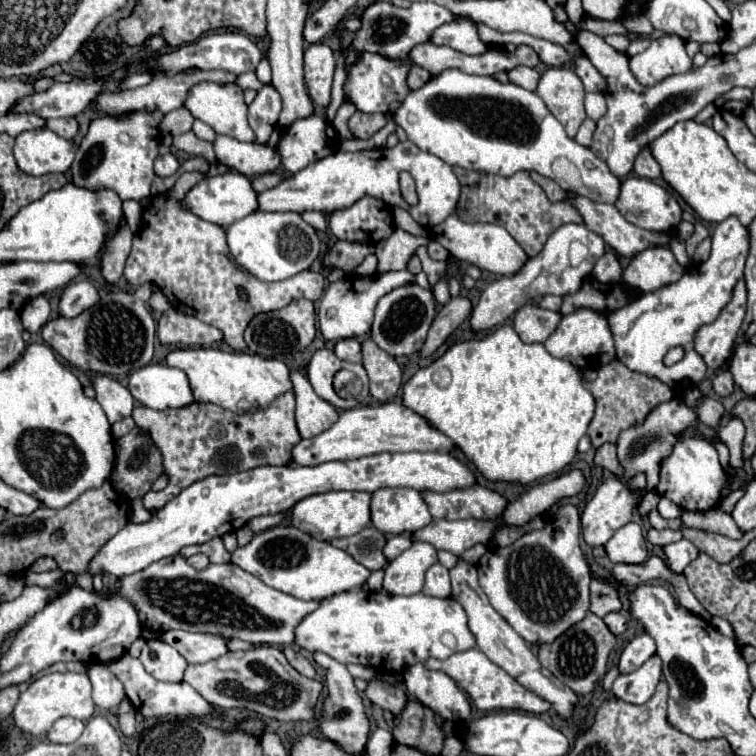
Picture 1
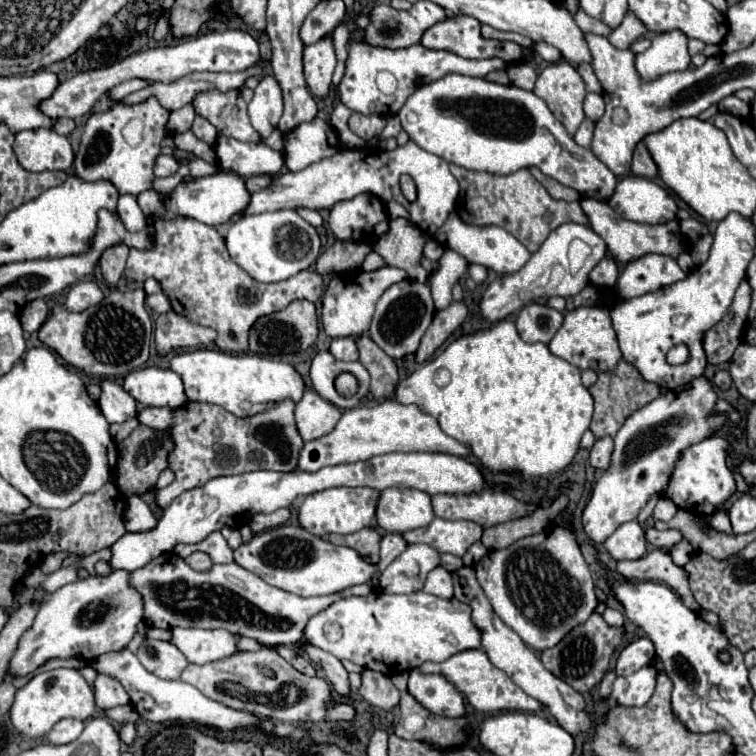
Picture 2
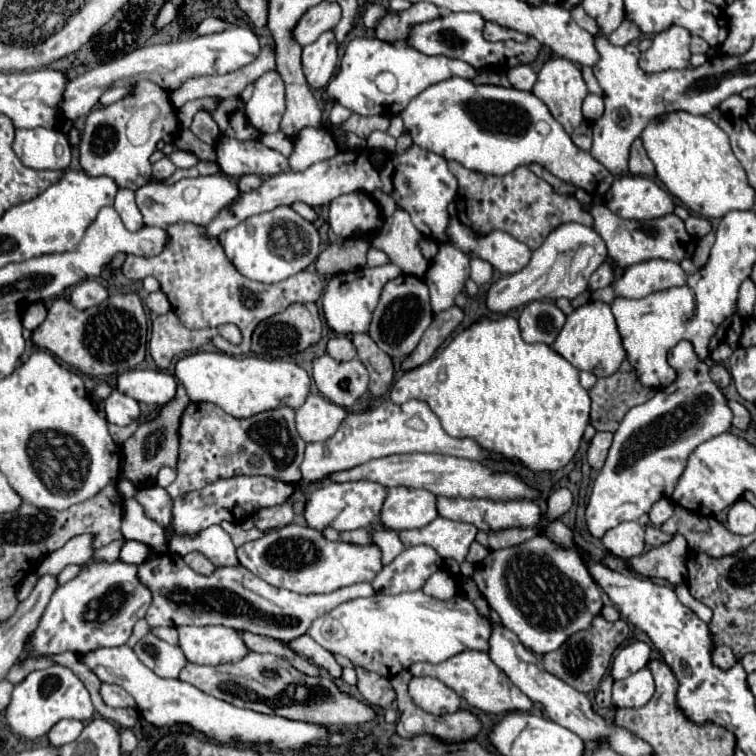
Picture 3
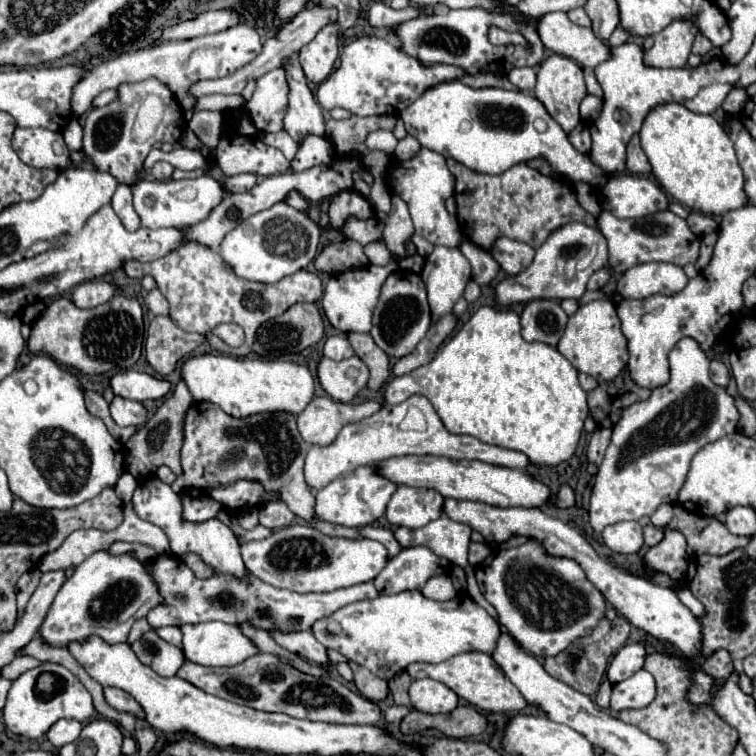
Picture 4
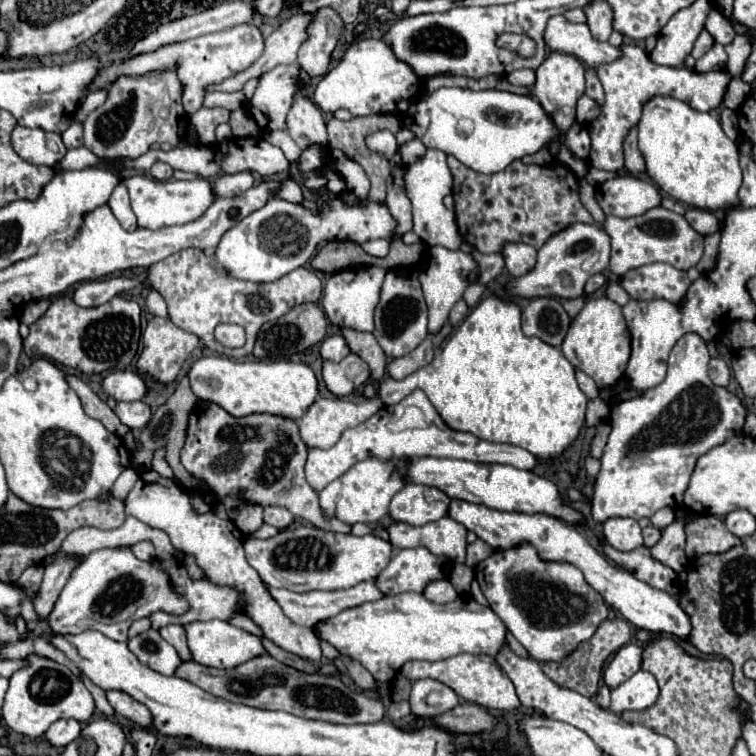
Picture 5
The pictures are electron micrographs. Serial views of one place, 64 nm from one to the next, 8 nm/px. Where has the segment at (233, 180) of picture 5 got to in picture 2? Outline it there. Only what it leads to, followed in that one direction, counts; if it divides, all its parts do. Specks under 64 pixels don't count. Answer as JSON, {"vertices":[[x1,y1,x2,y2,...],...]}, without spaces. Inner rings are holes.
{"vertices":[[250,176,246,178,246,188,252,192,252,190,262,190,264,186,268,186,268,182,272,182,270,176]]}

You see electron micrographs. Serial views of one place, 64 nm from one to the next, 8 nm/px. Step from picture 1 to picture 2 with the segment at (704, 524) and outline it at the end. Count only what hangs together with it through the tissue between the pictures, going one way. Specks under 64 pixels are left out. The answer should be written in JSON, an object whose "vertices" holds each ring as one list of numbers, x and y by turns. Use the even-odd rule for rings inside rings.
{"vertices":[[722,510,716,512,716,514,712,514,712,516,706,516,706,520,710,522,712,528,716,528,716,530,720,530,720,532,726,532,726,534,732,534,730,520,728,520,728,516,726,516]]}

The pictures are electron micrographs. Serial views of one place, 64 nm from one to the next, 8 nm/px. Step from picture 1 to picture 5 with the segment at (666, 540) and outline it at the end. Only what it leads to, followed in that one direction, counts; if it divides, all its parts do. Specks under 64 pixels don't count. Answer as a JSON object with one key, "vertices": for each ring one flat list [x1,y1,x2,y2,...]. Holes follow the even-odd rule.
{"vertices":[[646,526,644,530,642,530,642,536,644,536,644,546,646,548,652,548,658,540,660,540,660,536,662,536,662,532,656,528,656,526]]}

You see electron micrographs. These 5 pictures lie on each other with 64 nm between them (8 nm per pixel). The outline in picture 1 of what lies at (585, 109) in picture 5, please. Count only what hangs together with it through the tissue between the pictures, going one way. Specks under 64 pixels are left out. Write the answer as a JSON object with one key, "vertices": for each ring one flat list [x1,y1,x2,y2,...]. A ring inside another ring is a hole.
{"vertices":[[586,94,584,108,586,108,588,118,600,120,606,114,606,100,604,100,602,94]]}

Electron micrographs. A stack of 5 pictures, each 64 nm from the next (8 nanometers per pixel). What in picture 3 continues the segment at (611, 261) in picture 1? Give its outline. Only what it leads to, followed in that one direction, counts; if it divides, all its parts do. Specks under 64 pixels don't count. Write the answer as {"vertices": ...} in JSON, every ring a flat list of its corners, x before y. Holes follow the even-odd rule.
{"vertices":[[604,262,592,276,590,276,590,284,588,288,590,290,598,290,598,288,606,288,610,286,614,280,614,272,612,272,612,266,608,262]]}

